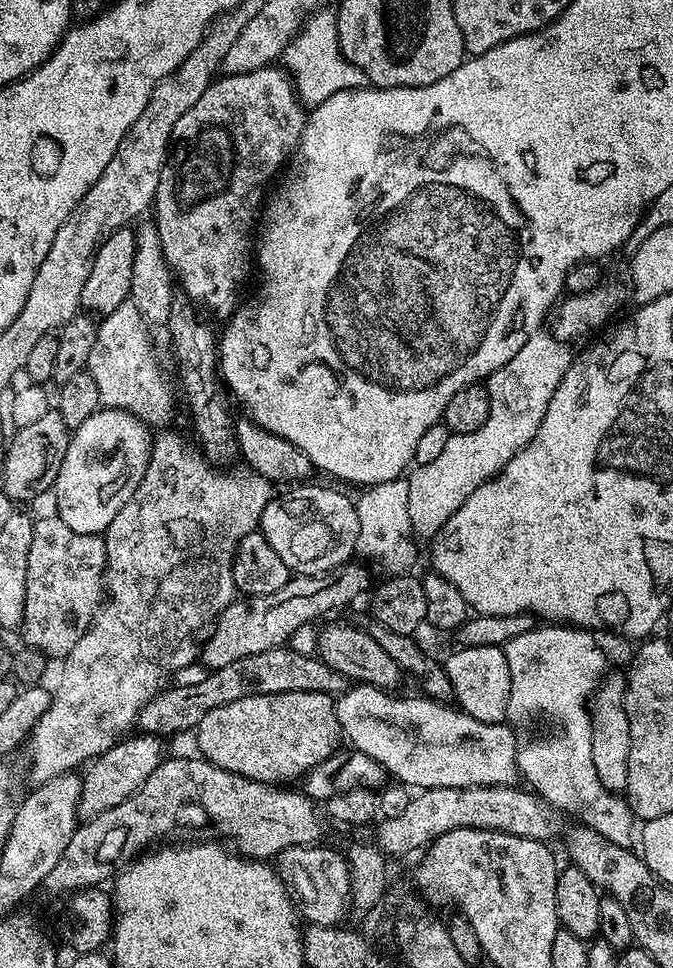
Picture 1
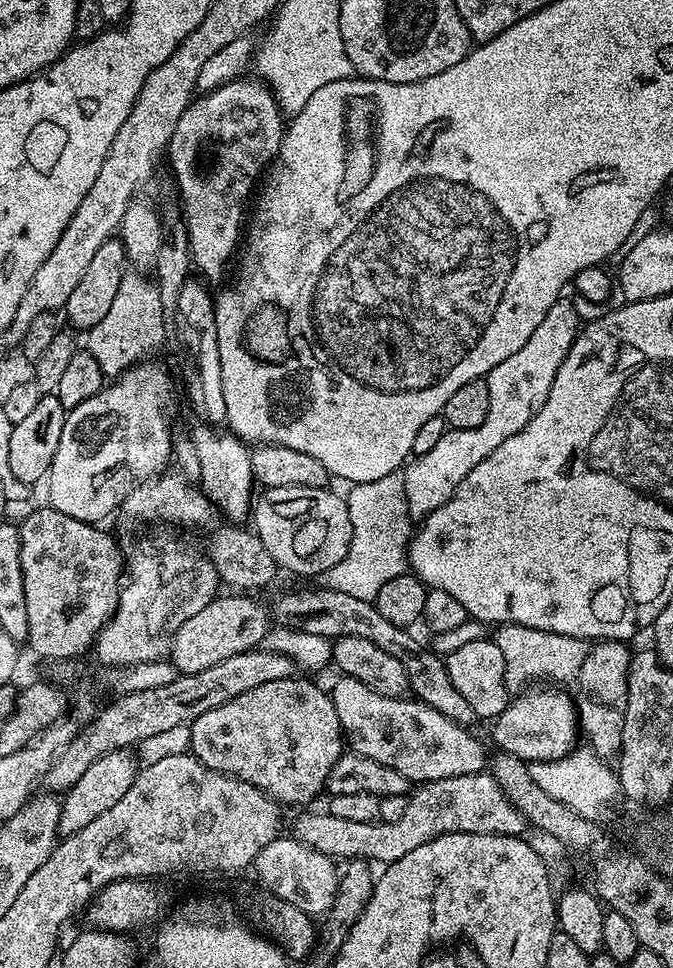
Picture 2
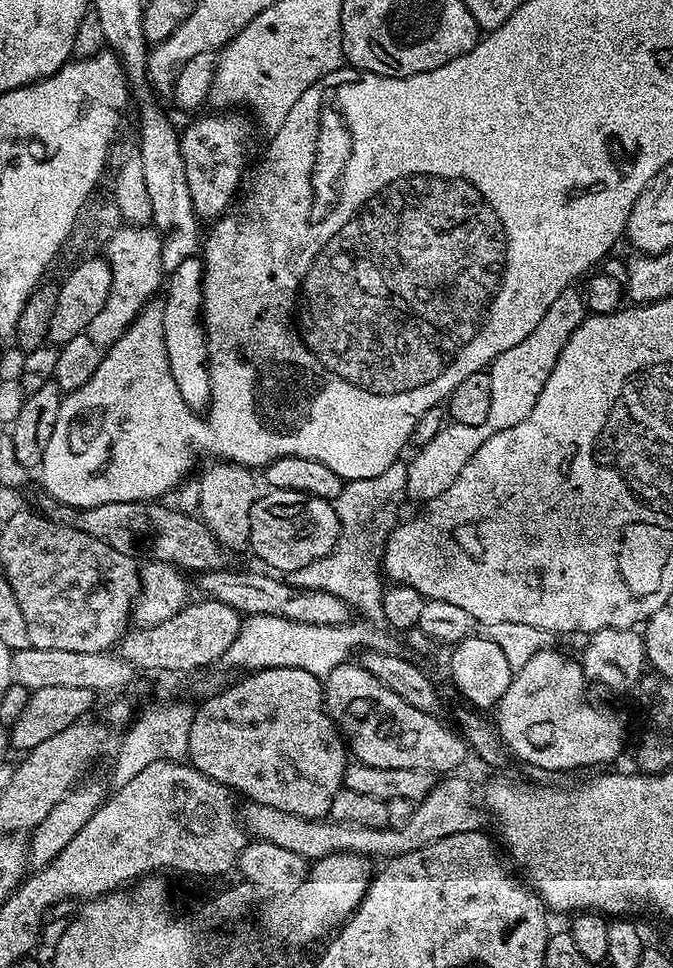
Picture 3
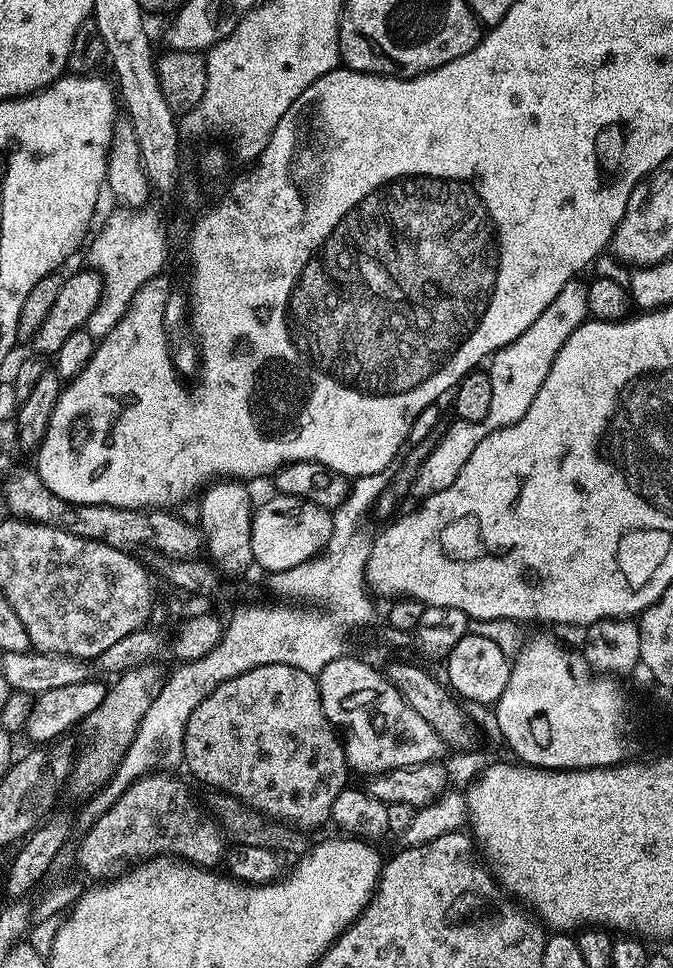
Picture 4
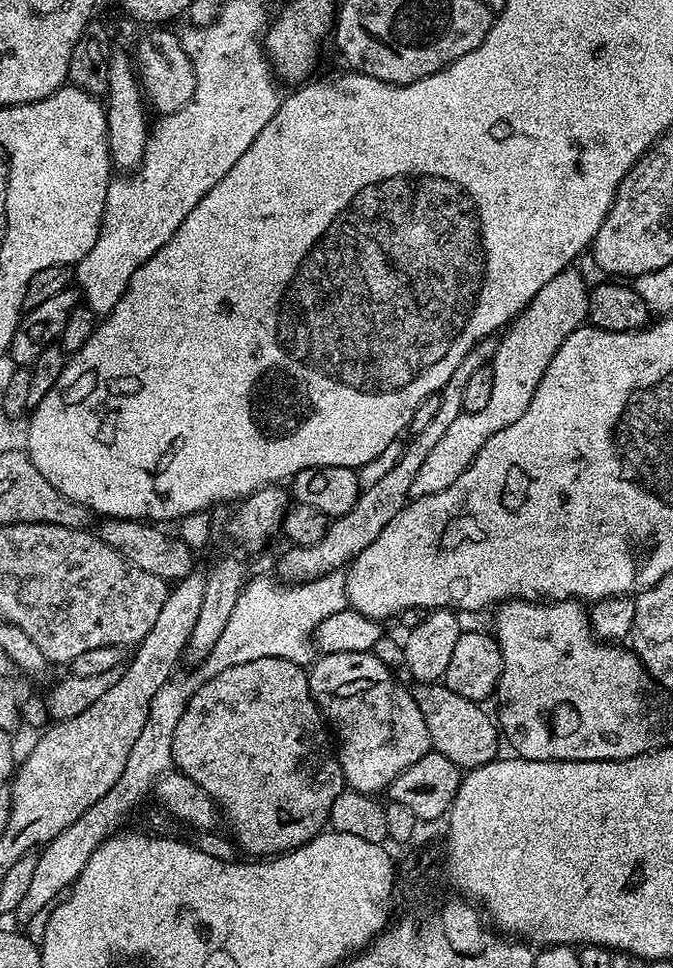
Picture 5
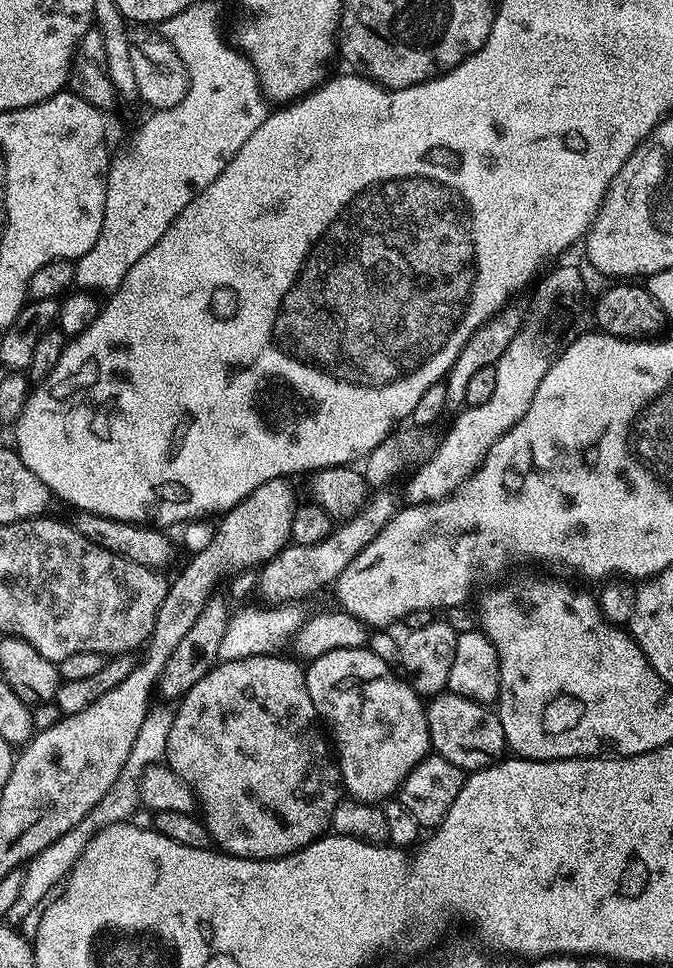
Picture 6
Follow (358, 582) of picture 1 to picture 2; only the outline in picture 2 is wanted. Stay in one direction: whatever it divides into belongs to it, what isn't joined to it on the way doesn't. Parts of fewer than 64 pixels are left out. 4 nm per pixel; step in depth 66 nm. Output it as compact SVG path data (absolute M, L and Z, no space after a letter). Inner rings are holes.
M225 594L217 595L216 599L210 602L210 606L202 606L202 610L198 610L198 614L194 614L194 618L186 618L186 622L179 630L176 631L175 636L170 641L170 661L180 671L181 674L190 672L197 672L198 670L206 670L209 666L218 666L218 662L222 662L226 658L234 658L234 654L242 654L249 650L255 649L257 646L265 643L266 637L270 631L270 623L268 624L268 616L270 620L270 612L263 608L256 600L251 600L251 595L248 594L232 594L236 596L224 596Z

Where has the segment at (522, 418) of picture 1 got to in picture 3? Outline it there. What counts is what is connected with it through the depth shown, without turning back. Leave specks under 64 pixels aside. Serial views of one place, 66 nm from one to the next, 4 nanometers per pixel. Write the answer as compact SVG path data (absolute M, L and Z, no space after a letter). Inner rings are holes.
M569 286L550 302L550 310L542 314L542 322L518 342L518 346L510 346L490 365L490 414L486 417L486 422L482 426L462 426L451 422L445 423L444 428L435 436L430 438L430 442L425 448L419 449L416 457L408 464L408 491L407 499L427 502L438 498L442 490L450 490L462 474L462 466L474 458L474 453L478 451L478 446L486 442L486 438L494 438L498 430L506 430L516 423L522 422L530 410L538 402L538 394L542 394L542 386L546 386L546 378L550 378L550 370L558 362L558 354L570 342L570 334L582 326L586 318L585 297L575 287Z

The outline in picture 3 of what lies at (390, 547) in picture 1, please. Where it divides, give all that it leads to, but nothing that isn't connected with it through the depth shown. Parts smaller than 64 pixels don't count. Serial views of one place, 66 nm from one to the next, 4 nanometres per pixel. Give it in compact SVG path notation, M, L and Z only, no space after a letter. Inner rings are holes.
M403 459L390 462L390 466L374 478L347 481L342 494L334 501L340 519L340 537L334 550L308 564L293 567L289 571L292 573L286 576L287 583L294 588L317 588L329 592L347 600L349 605L356 607L357 604L370 619L383 621L381 600L386 584L378 569L382 564L384 544L398 523L396 503L405 499L407 491L408 464Z

